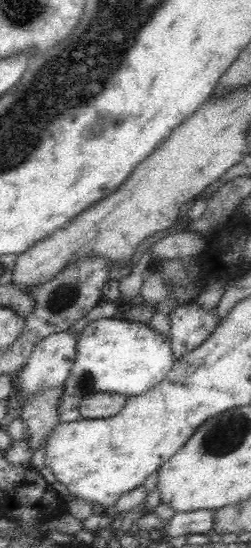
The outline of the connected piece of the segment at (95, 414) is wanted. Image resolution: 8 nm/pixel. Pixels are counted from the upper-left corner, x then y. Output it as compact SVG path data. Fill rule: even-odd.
M96 392L83 396L78 403L82 418L102 419L120 413L126 403L127 397L112 392Z

